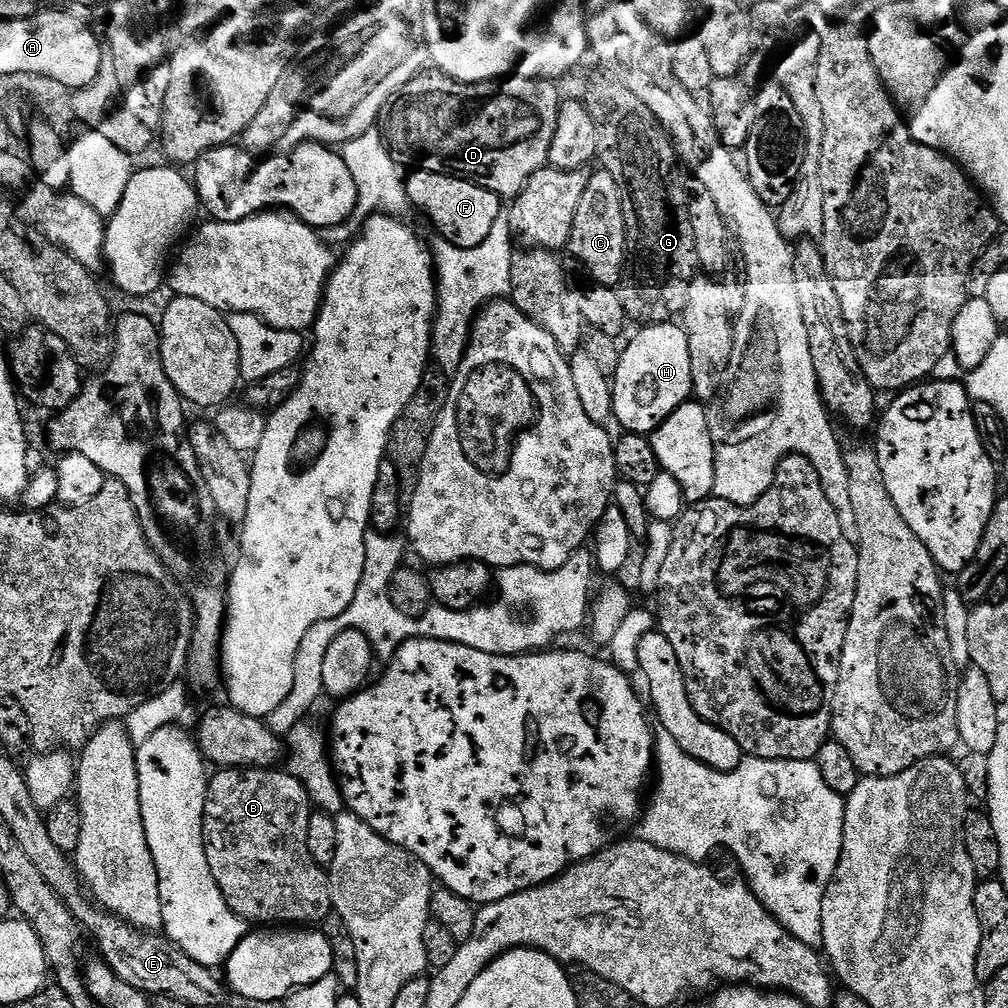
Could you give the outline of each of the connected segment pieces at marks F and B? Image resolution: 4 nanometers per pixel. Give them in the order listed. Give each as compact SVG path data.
M412 170L407 173L404 185L409 205L413 209L417 208L440 231L437 233L443 239L449 240L459 248L482 246L482 242L490 238L490 230L494 230L494 222L502 215L501 197L457 176Z
M221 768L208 781L206 790L206 806L202 818L202 830L204 831L204 849L206 850L206 862L210 862L210 874L214 874L214 882L218 882L218 890L226 898L230 910L240 919L251 922L256 926L316 926L323 922L327 916L333 915L332 885L328 882L328 873L318 863L314 862L310 854L310 846L306 846L306 829L310 826L310 818L314 811L314 805L306 786L292 777L287 770L273 770L271 768Z

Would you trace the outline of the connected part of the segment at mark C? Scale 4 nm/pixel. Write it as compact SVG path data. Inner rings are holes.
M596 170L586 182L586 191L578 201L578 210L574 214L574 230L568 239L567 251L571 259L580 263L581 269L592 275L591 279L607 288L616 288L624 279L628 263L628 235L626 218L622 210L622 198L618 182L609 172Z

